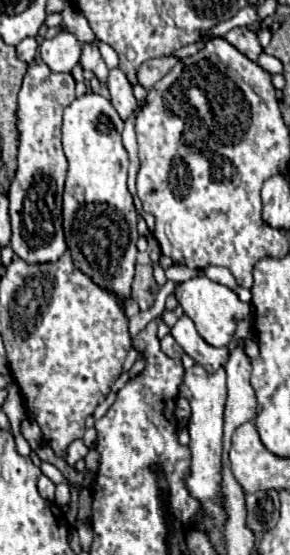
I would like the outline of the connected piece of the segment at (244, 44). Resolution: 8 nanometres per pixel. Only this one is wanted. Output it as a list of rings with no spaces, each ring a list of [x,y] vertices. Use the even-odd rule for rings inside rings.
[[[235,27],[225,35],[225,41],[229,41],[235,49],[239,49],[243,55],[247,55],[251,61],[257,61],[263,53],[263,47],[257,41],[257,35],[249,31],[247,27]]]

